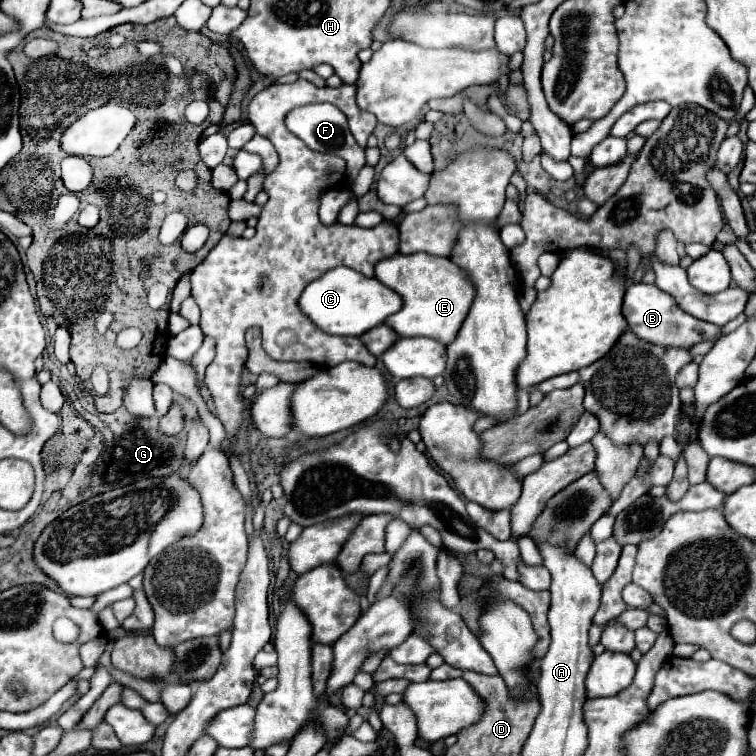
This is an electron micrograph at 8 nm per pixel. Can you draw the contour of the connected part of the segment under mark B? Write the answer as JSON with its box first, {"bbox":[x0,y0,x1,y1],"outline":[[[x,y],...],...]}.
{"bbox":[623,283,721,347],"outline":[[[631,283],[627,287],[625,299],[623,299],[623,317],[627,319],[629,329],[637,337],[649,343],[667,345],[667,347],[693,347],[705,339],[717,339],[721,331],[717,325],[711,325],[687,315],[677,307],[671,295],[657,289],[657,285],[647,285],[647,283]]]}

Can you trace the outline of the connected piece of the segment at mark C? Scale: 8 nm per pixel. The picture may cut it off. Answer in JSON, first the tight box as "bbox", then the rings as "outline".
{"bbox":[299,267,401,335],"outline":[[[335,267],[323,277],[311,281],[299,297],[299,309],[321,331],[345,331],[335,335],[361,335],[381,325],[389,315],[401,309],[401,297],[375,277],[365,277],[349,267]]]}

